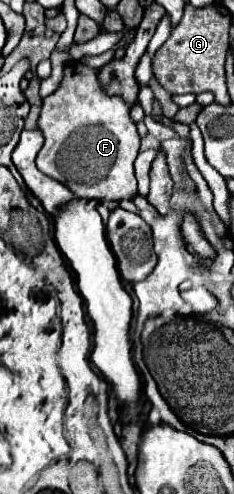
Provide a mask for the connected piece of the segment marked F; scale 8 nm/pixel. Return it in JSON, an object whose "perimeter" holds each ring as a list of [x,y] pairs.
{"perimeter":[[[68,62],[64,76],[48,98],[38,118],[38,130],[44,136],[44,146],[36,156],[36,166],[50,178],[68,186],[76,198],[88,200],[88,208],[114,202],[111,211],[122,200],[136,196],[134,160],[140,148],[136,124],[130,118],[130,106],[120,96],[108,96],[98,80],[98,70]]]}

